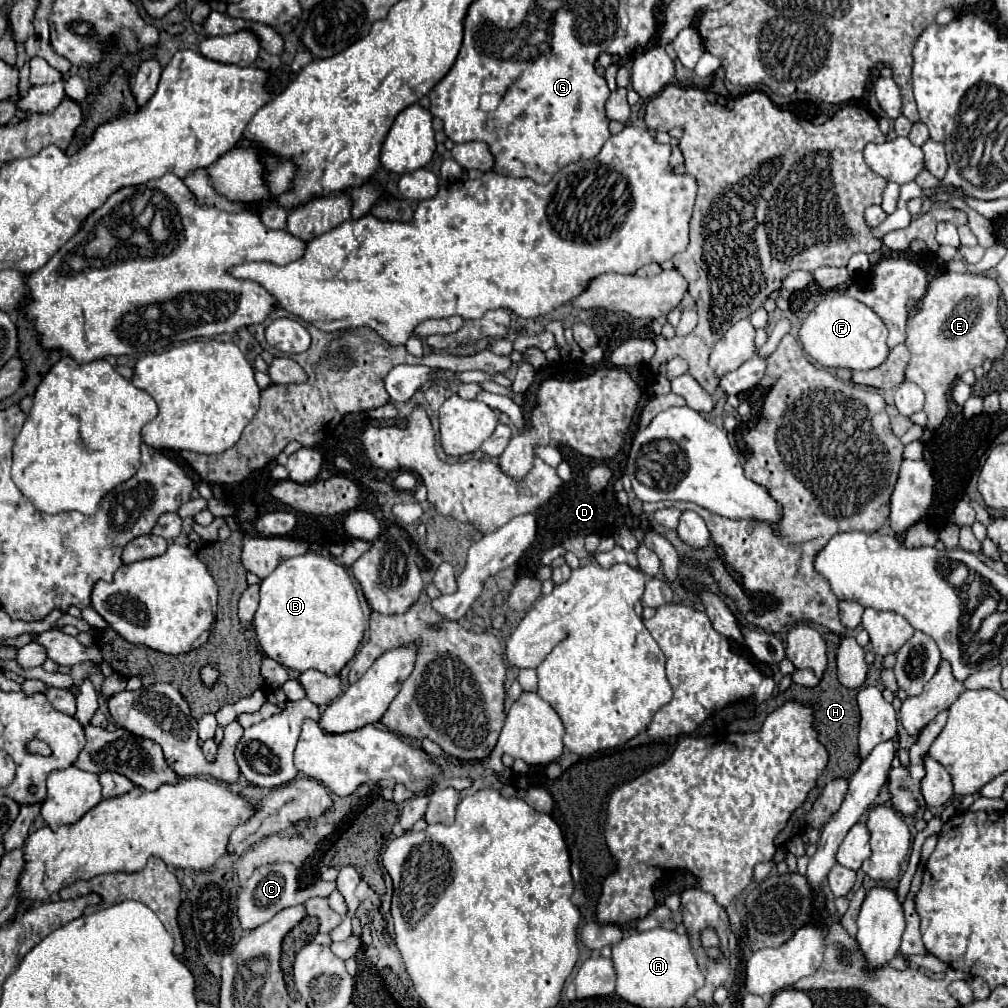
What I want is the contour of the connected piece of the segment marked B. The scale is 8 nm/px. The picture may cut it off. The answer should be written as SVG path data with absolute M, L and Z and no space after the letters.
M306 552L296 558L288 558L262 580L260 606L254 616L254 632L260 648L268 658L274 658L282 666L294 672L306 672L310 668L324 674L338 674L346 662L354 656L366 630L366 618L358 600L358 586L342 564L336 564L326 552Z

